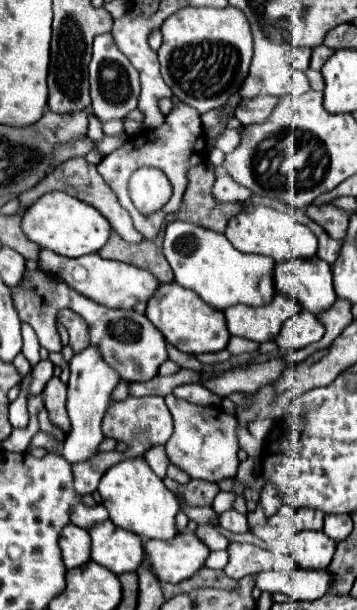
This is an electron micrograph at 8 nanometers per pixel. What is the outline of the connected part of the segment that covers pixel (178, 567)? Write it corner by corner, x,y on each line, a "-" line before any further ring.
181,532
173,540
147,540
145,552
151,558
151,566
153,572
157,572
157,578
161,582
173,582
173,584
191,578
199,568
205,566
205,560
209,556
209,548
201,544
201,540
197,540
197,536
193,536
191,532

